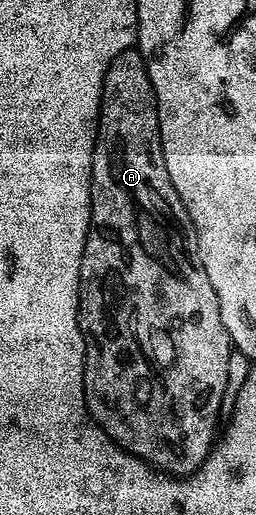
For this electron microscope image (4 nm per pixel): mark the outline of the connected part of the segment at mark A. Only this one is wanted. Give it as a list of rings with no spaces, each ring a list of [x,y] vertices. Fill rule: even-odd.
[[[136,49],[119,53],[119,57],[111,61],[101,90],[101,121],[97,125],[97,144],[93,150],[91,221],[81,262],[81,325],[91,344],[87,351],[89,360],[85,365],[85,404],[89,406],[89,414],[94,421],[113,438],[113,442],[118,447],[122,447],[131,455],[136,455],[138,459],[152,463],[158,471],[178,477],[188,477],[197,472],[205,463],[218,438],[217,418],[221,415],[221,402],[224,401],[225,390],[229,387],[231,344],[227,329],[223,325],[223,317],[219,313],[219,301],[215,297],[215,289],[199,257],[197,234],[189,211],[183,205],[179,193],[175,193],[175,185],[171,185],[171,177],[167,177],[167,161],[163,161],[155,93],[141,52]]]

